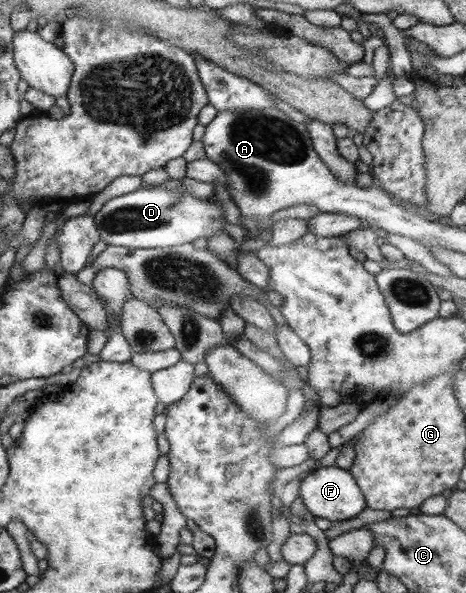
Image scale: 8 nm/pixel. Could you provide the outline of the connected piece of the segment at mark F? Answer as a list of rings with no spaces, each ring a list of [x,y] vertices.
[[[337,466],[316,468],[306,475],[299,485],[302,504],[314,518],[320,517],[330,522],[339,522],[356,517],[367,507],[365,497],[353,475],[348,470],[339,469]]]

